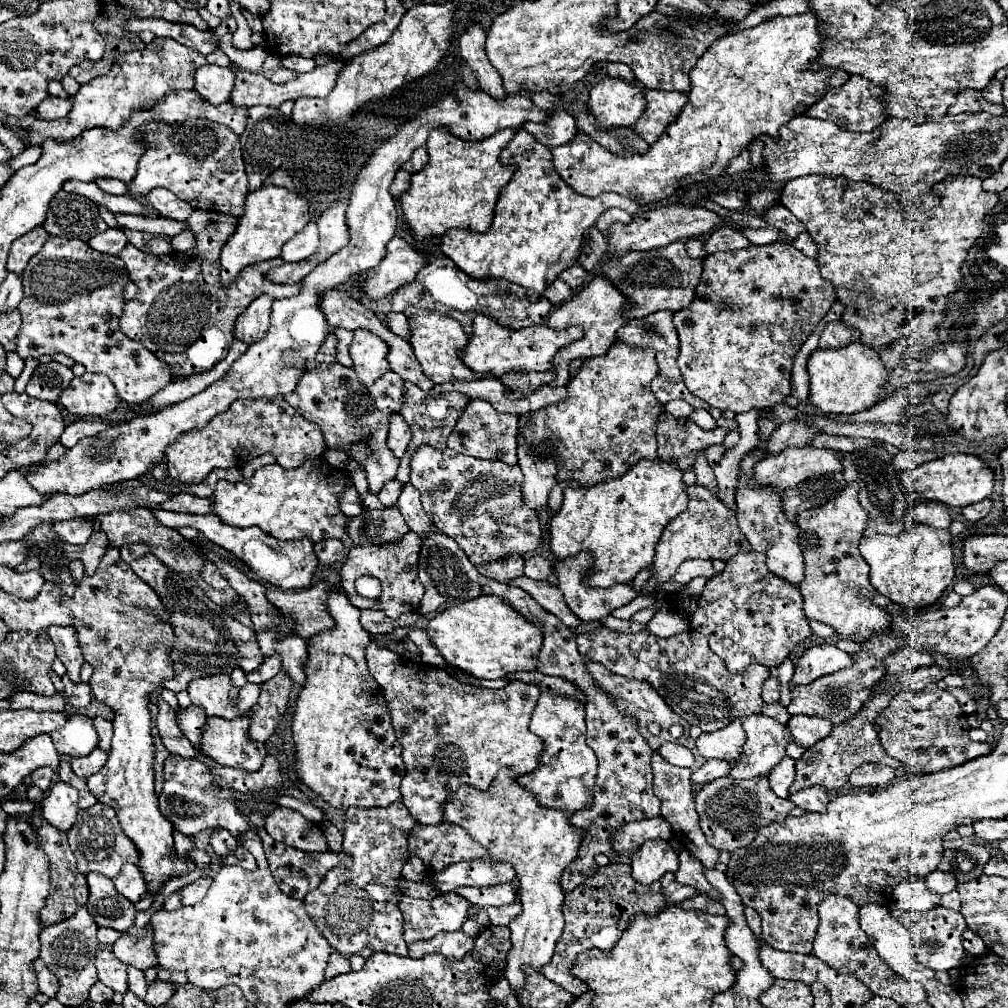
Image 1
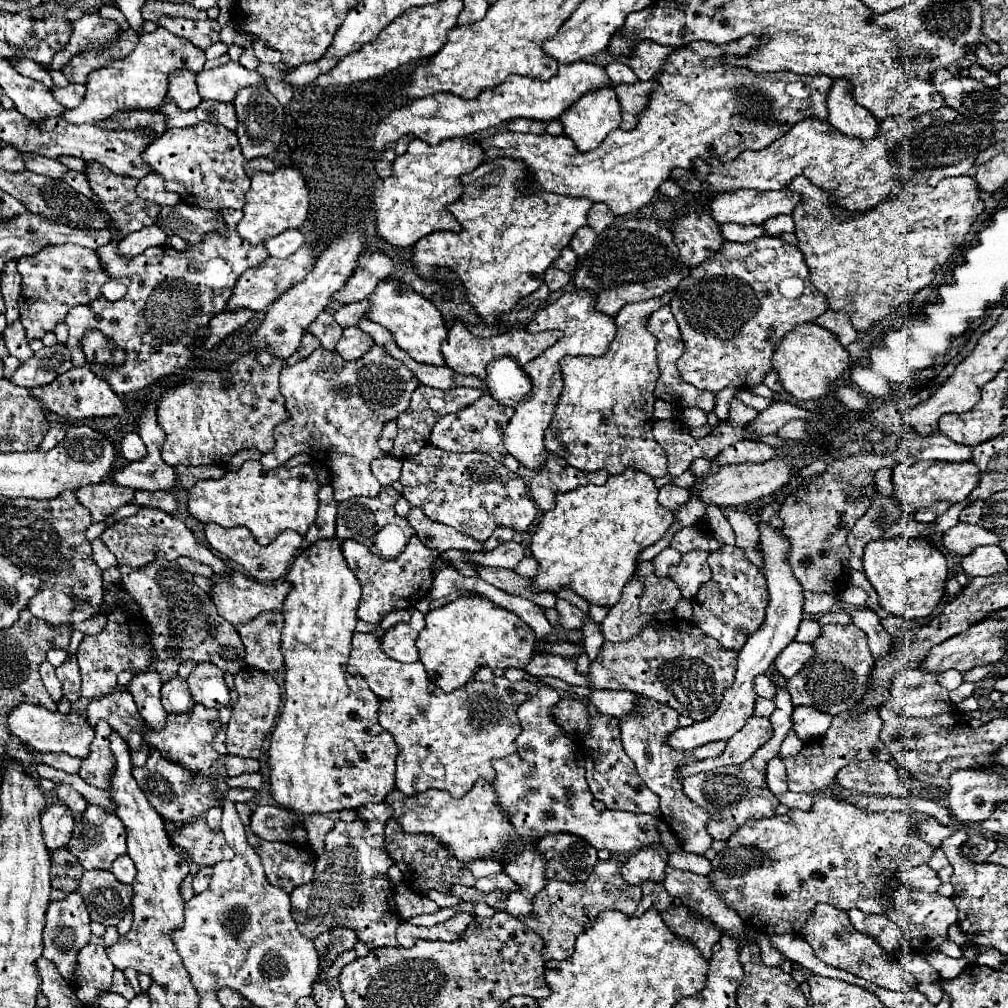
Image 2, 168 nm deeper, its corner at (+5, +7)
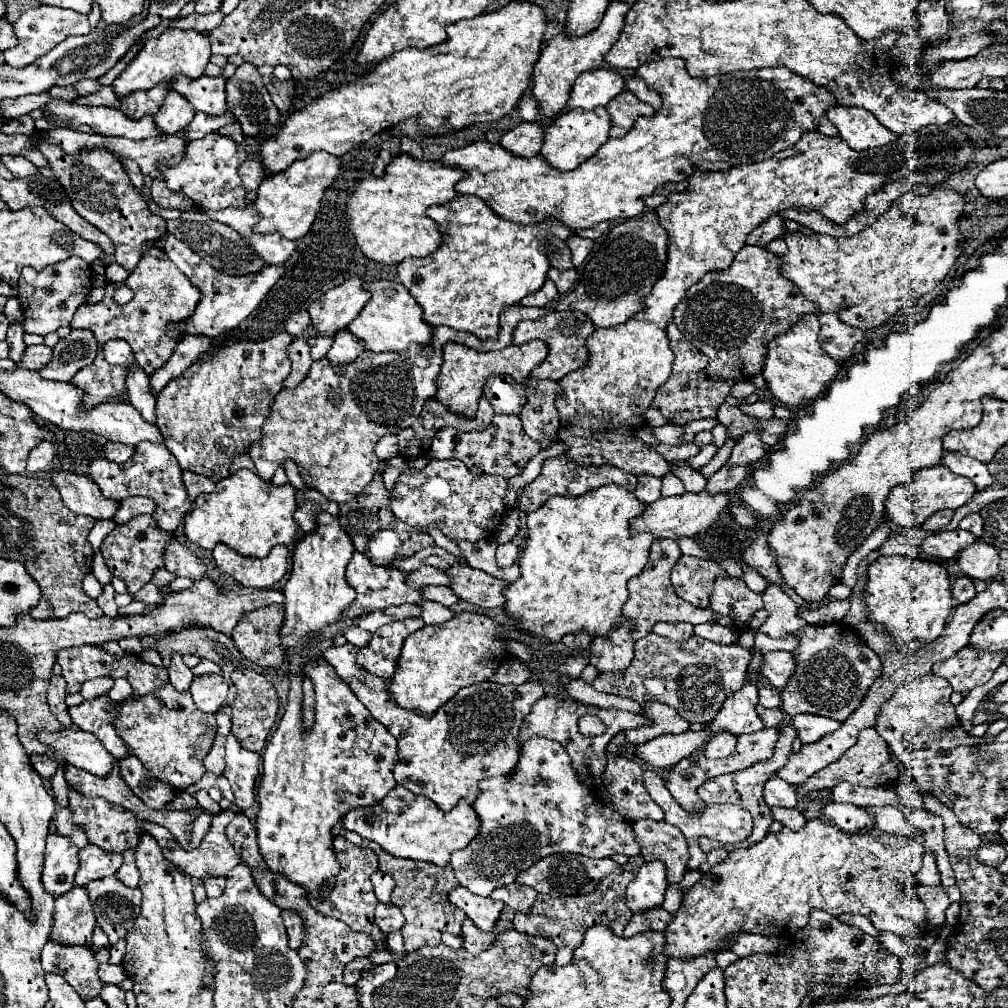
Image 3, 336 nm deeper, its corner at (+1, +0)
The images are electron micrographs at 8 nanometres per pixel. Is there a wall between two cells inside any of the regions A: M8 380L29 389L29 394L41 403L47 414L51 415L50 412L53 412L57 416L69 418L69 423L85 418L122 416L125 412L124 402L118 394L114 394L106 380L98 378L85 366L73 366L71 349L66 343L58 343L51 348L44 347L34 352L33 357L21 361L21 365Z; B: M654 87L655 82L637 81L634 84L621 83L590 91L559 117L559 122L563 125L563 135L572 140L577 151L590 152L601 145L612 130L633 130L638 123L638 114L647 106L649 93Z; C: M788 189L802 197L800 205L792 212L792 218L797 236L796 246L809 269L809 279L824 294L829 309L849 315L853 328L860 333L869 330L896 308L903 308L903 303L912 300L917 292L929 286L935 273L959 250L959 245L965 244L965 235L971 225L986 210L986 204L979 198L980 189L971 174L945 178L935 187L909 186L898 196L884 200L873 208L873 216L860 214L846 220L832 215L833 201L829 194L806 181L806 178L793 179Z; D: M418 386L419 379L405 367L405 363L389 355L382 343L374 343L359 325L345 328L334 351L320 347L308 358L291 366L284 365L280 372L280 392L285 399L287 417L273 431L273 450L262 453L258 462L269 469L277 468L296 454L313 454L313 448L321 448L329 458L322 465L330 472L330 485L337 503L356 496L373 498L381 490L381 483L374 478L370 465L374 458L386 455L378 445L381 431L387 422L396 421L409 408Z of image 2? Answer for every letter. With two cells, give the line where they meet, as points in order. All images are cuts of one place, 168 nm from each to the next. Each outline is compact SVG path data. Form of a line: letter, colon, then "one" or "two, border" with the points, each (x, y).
A: two, border (73, 367), (60, 373), (51, 381), (29, 389)
B: two, border (613, 86), (613, 92), (620, 108), (619, 127)
C: one
D: two, border (374, 343), (356, 359), (347, 360), (334, 351)

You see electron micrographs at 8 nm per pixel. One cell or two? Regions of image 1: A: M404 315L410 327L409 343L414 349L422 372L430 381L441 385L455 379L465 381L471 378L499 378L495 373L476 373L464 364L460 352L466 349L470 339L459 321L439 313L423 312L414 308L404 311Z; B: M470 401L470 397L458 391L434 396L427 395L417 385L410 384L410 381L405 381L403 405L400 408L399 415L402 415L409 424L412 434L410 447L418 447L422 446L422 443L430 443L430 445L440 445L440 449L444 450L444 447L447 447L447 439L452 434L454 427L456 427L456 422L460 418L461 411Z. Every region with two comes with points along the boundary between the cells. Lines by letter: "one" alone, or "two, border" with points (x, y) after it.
A: one
B: one

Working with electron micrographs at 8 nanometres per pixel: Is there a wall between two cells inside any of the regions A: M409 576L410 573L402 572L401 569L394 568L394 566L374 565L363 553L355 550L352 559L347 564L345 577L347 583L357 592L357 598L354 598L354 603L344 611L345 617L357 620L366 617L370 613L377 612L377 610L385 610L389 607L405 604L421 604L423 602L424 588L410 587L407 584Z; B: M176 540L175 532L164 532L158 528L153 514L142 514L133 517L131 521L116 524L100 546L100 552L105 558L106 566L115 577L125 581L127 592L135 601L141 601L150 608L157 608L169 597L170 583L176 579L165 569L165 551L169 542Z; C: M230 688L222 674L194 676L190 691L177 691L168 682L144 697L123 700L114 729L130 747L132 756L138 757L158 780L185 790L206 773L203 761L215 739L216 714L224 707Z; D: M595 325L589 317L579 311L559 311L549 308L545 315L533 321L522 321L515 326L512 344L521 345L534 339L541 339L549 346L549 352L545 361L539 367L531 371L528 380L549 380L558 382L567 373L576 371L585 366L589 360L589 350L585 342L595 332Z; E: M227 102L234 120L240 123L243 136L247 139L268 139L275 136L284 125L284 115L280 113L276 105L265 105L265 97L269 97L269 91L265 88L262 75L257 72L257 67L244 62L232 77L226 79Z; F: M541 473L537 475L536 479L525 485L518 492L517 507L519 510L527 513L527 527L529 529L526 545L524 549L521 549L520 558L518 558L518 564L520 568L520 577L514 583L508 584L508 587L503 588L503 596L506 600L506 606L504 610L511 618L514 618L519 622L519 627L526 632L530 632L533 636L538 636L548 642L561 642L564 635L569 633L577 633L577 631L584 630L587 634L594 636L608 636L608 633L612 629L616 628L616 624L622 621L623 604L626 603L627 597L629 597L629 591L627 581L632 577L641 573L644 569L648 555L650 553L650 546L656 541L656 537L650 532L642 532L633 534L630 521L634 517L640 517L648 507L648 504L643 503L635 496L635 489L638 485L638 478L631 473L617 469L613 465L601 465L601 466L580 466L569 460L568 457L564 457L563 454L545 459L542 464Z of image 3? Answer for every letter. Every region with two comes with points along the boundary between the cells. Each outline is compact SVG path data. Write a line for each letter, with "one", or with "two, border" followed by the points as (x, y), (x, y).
A: one
B: two, border (164, 568), (157, 568), (152, 573), (150, 579), (132, 594)
C: two, border (190, 691), (192, 701), (200, 710), (215, 714)
D: one
E: one
F: two, border (634, 491), (610, 483), (602, 484), (583, 494), (553, 494), (540, 507), (527, 514)

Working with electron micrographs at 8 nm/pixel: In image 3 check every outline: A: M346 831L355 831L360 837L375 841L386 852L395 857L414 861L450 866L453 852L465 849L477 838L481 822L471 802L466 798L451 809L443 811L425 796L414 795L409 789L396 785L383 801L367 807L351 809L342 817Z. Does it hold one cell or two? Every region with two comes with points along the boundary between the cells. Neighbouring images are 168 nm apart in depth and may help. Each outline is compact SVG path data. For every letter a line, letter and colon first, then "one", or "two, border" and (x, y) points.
A: one

